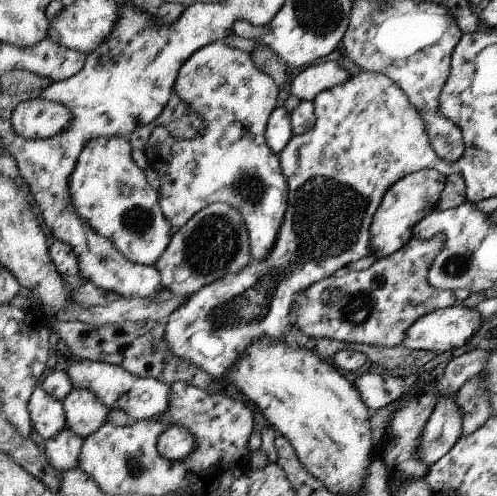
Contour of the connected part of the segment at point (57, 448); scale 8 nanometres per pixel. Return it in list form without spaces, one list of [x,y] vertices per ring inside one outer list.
[[[69,427],[56,438],[48,441],[44,447],[52,464],[60,471],[77,469],[82,465],[82,453],[86,439]]]

